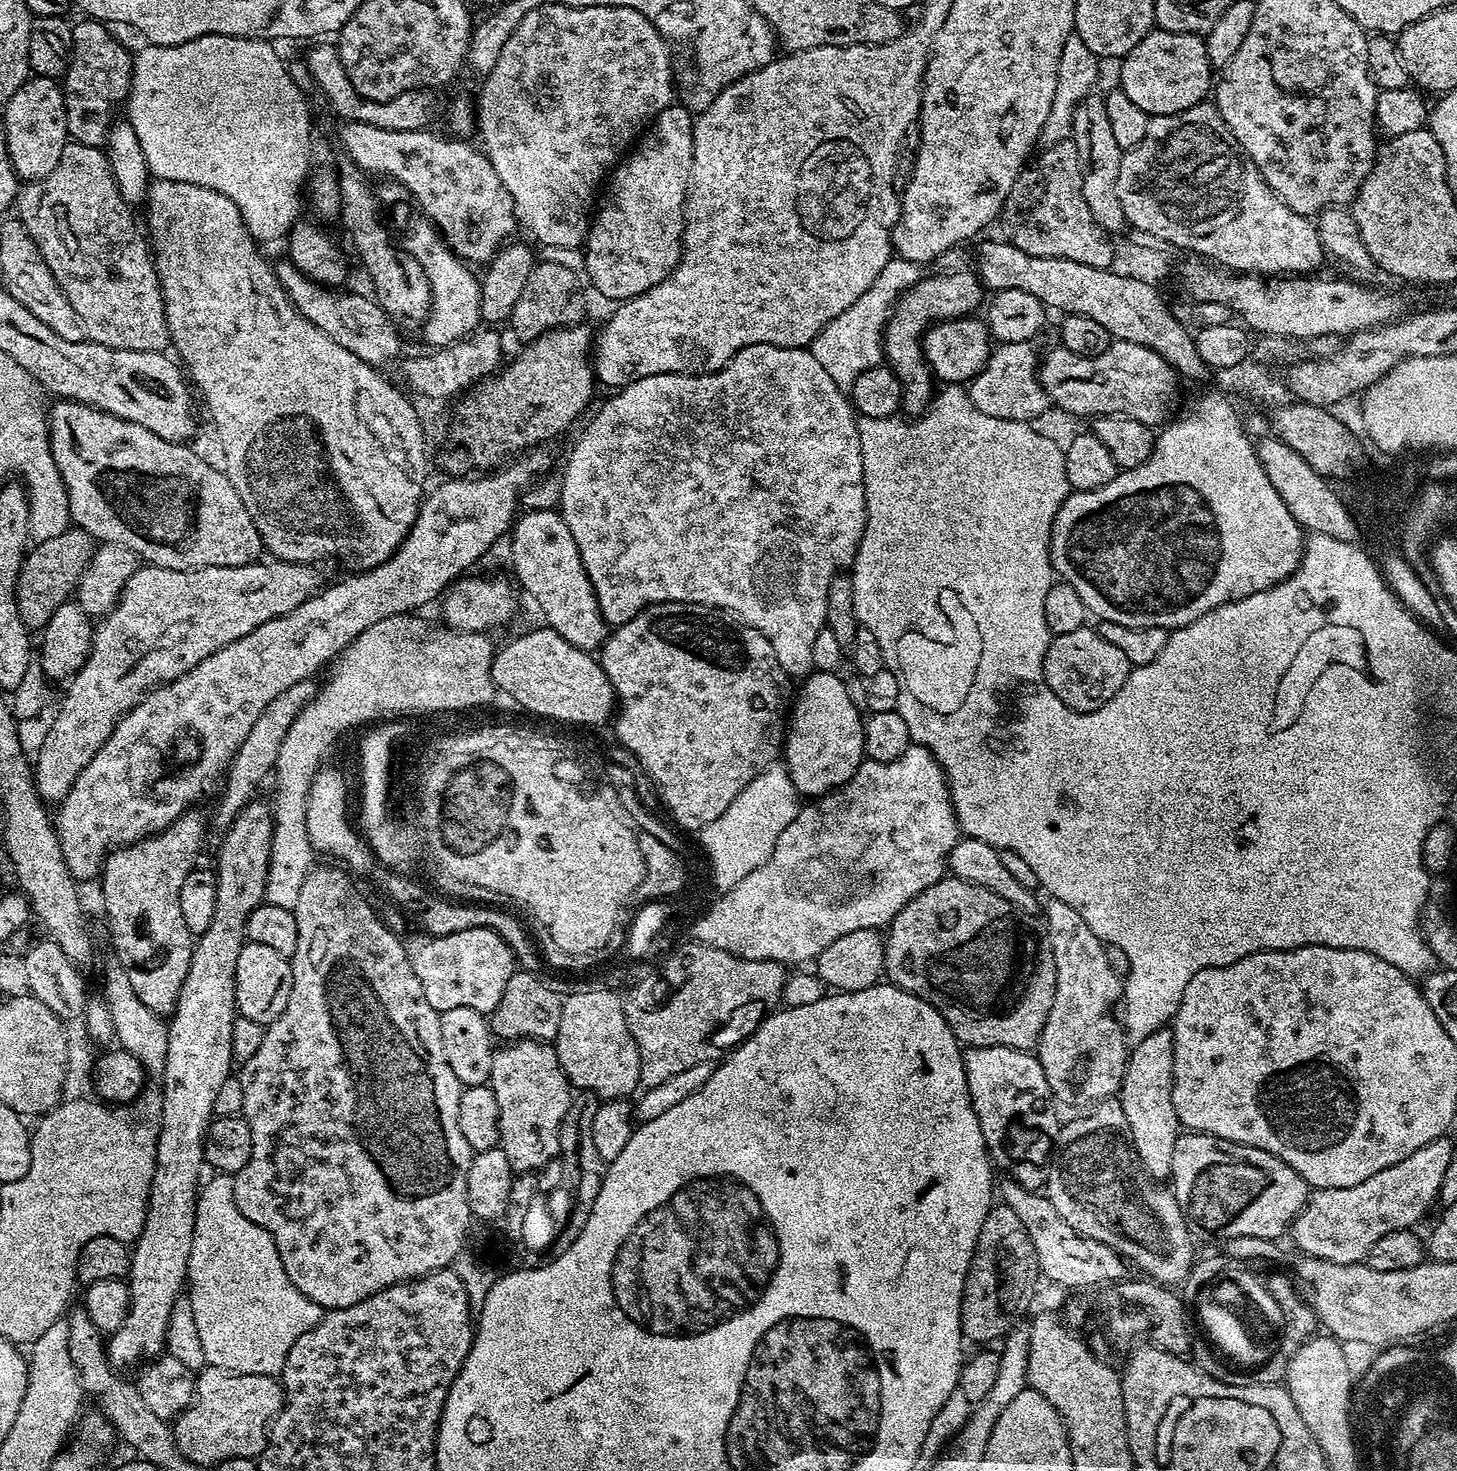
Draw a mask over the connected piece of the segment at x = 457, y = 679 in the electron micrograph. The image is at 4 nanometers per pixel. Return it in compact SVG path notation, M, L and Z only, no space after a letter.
M405 614L402 616L391 616L390 618L382 618L382 622L374 622L374 626L370 626L363 632L362 634L358 634L358 638L352 641L351 644L348 645L347 648L344 649L342 655L339 657L338 663L335 665L337 666L336 669L332 672L332 677L328 680L328 685L321 687L319 691L316 693L316 697L312 699L312 701L307 704L305 708L298 714L298 718L294 718L294 722L290 726L290 730L286 734L286 738L282 742L282 750L278 750L278 758L276 759L276 766L274 769L274 781L276 780L276 797L273 800L270 800L270 807L272 809L272 845L270 846L270 862L268 863L268 877L266 878L266 890L264 891L264 900L267 901L269 904L273 904L274 906L286 906L287 908L292 909L293 906L298 902L298 893L302 891L302 882L306 882L306 874L312 871L314 867L314 861L312 861L312 856L314 857L314 849L312 847L312 843L310 842L310 834L306 830L306 806L308 805L308 791L310 790L310 786L312 785L312 780L316 777L317 772L320 771L322 767L322 761L320 759L324 756L324 751L328 748L328 743L331 742L335 736L340 736L344 732L344 728L356 728L359 724L361 726L368 726L371 725L373 722L383 722L387 721L389 718L396 718L399 717L401 714L408 714L404 712L426 712L429 708L455 708L456 711L460 712L463 708L476 708L479 704L488 704L492 700L492 692L494 693L494 685L492 683L492 657L494 655L494 647L492 648L492 640L491 635L482 633L482 632L462 632L459 630L453 630L447 626L439 626L440 628L431 628L428 624L419 624L416 621L417 617L412 614Z

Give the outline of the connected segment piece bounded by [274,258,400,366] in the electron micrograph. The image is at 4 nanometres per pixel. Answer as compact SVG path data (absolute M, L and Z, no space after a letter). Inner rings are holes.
M287 258L275 261L274 271L284 293L292 300L292 305L311 324L318 326L318 330L326 330L326 334L330 334L330 338L334 338L338 346L350 350L350 354L358 354L362 362L384 366L380 364L390 363L399 354L400 336L396 333L397 325L393 317L389 316L371 295L359 296L356 292L340 292L335 296L331 287L304 276L302 270L298 270L298 266L294 266Z

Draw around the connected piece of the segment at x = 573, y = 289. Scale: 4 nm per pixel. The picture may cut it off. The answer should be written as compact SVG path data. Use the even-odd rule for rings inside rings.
M544 260L532 269L526 287L514 305L510 327L520 340L531 342L542 334L553 332L555 328L571 328L579 324L584 316L584 292L580 289L581 277L566 266L558 266L558 262Z

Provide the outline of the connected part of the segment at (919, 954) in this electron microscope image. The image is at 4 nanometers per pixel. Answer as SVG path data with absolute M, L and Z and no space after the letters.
M951 874L945 875L944 879L939 880L938 882L934 882L934 886L926 886L926 890L922 890L920 894L914 898L910 898L910 902L906 902L906 906L902 906L902 910L898 910L898 914L892 919L892 923L887 925L886 935L884 936L884 976L886 977L887 983L892 984L895 988L906 990L910 994L922 998L928 1004L932 1004L934 1010L938 1010L938 1014L942 1014L942 1018L946 1018L950 1030L956 1035L956 1039L960 1041L961 1045L969 1048L981 1048L982 1046L1006 1046L1007 1048L1017 1048L1023 1052L1035 1049L1036 1043L1039 1042L1040 1035L1042 1034L1042 1026L1046 1026L1046 1018L1050 1018L1050 1006L1054 1006L1056 971L1054 970L1054 954L1050 950L1050 942L1048 941L1048 933L1045 925L1041 923L1037 917L1026 914L1014 906L1010 906L1010 902L1006 902L1006 898L998 898L998 894L994 894L994 890L986 890L986 886L978 886L974 882L960 880L957 876Z

